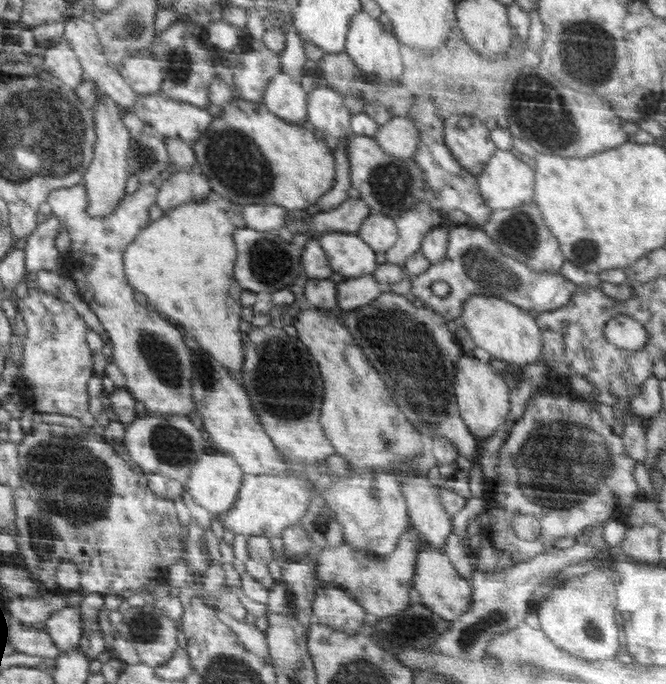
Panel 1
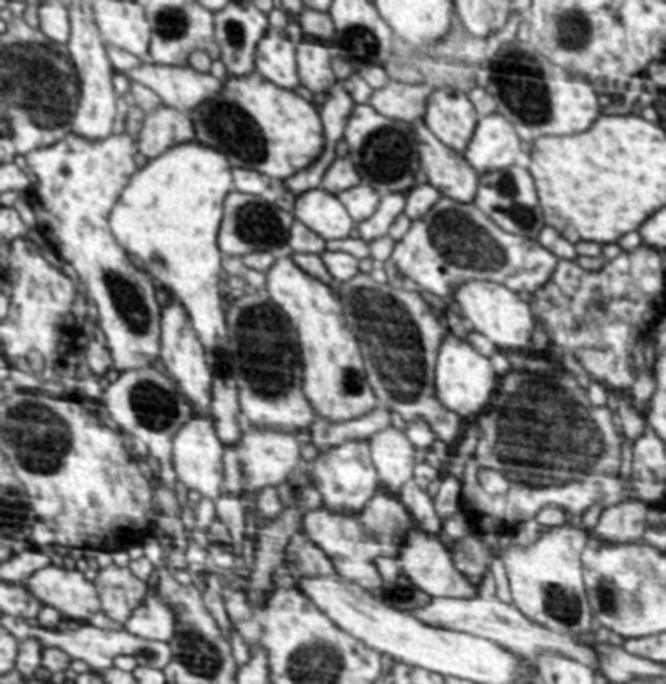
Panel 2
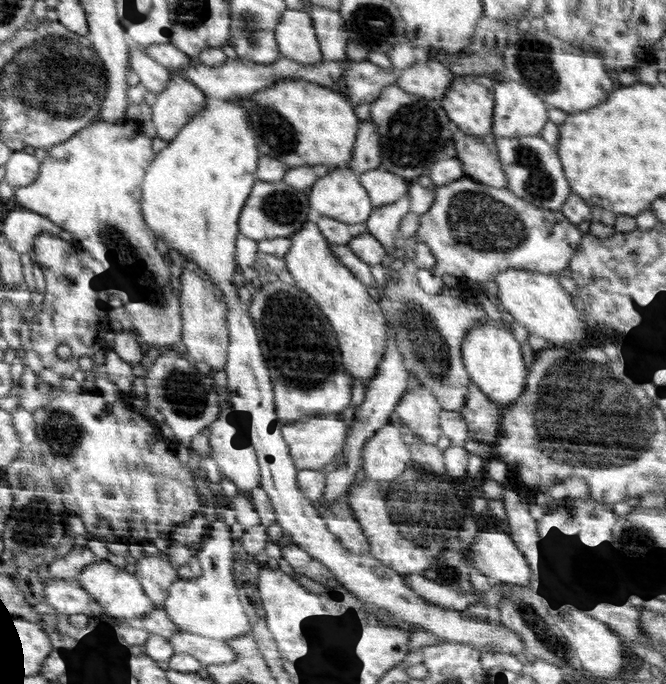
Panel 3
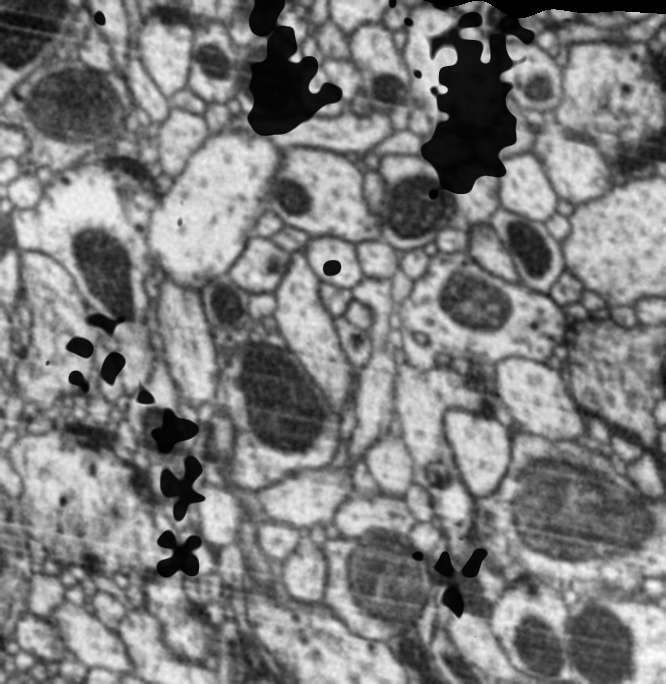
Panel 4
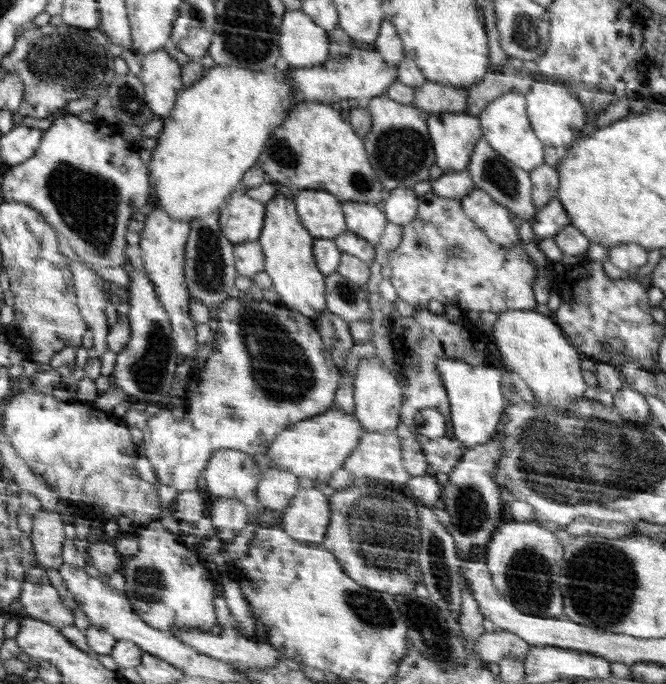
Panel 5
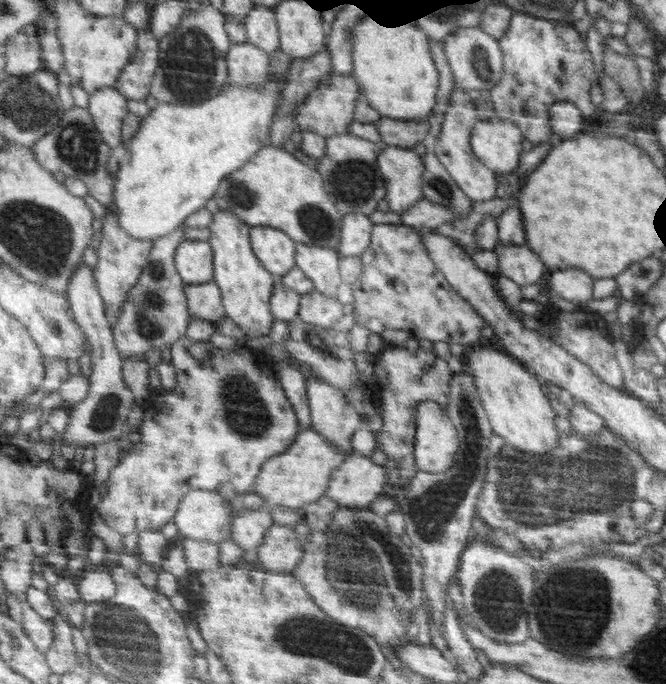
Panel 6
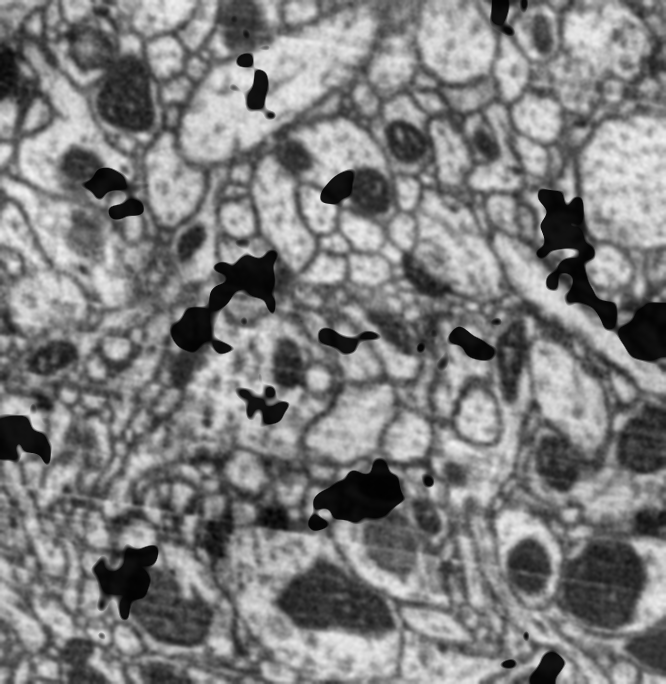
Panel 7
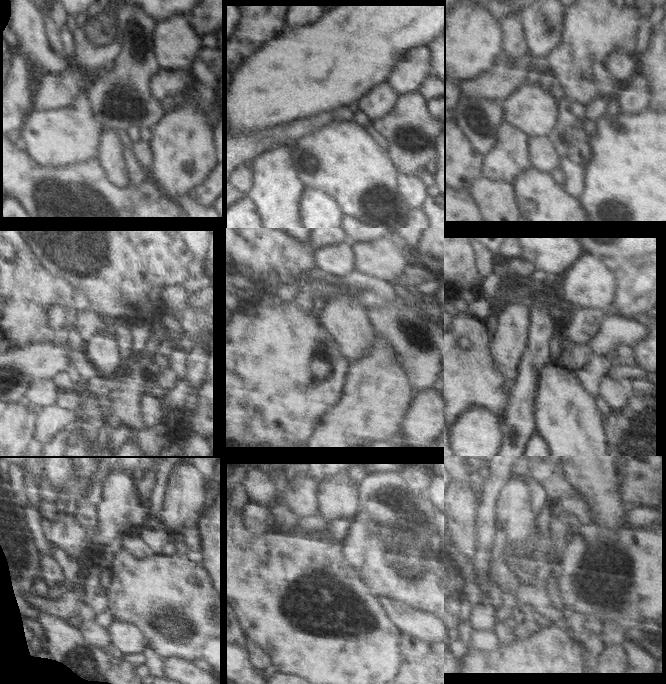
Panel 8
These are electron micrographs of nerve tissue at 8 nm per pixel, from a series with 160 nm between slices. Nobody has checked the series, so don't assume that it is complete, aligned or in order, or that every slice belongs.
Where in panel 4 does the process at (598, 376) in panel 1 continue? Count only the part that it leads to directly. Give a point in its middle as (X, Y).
(618, 373)

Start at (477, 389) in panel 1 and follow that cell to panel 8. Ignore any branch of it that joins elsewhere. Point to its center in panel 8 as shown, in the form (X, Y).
(476, 440)

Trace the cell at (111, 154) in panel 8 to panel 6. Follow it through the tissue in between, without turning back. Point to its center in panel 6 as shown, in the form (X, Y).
(98, 420)

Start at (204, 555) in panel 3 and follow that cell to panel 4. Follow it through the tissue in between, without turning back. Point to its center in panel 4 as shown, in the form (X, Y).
(143, 634)

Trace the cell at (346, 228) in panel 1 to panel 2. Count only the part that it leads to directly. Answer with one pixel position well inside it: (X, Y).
(342, 176)

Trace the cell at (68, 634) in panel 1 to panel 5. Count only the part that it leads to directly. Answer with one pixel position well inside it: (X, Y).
(108, 609)

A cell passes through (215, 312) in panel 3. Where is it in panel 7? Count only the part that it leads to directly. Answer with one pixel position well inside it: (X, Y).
(174, 188)

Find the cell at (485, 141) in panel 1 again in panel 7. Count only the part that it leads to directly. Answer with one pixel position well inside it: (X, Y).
(455, 163)

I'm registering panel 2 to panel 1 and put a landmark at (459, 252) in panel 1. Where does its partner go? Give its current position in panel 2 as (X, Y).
(439, 223)

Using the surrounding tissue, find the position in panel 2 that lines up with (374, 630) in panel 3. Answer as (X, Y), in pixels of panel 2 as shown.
(336, 646)

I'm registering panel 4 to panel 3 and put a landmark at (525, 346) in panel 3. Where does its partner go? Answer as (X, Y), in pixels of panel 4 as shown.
(502, 428)

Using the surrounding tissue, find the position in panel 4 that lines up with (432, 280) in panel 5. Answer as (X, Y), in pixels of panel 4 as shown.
(445, 332)

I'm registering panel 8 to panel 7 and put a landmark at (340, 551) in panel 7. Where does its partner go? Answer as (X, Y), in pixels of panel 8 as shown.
(344, 558)

